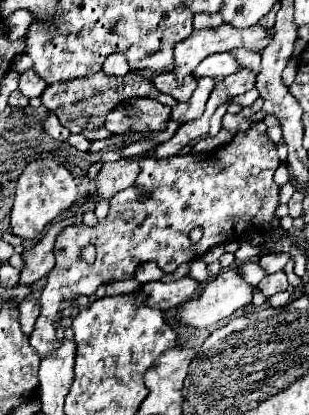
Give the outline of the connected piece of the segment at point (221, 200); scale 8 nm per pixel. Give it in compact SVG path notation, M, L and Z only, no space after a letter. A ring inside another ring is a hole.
M253 120L249 130L237 132L235 138L225 144L219 146L211 152L203 152L203 154L187 154L187 156L167 156L167 158L155 158L155 156L147 156L141 154L139 156L139 176L135 180L135 184L131 188L125 188L121 192L117 192L109 202L109 214L105 220L99 220L97 226L89 228L89 226L65 226L57 240L55 240L55 268L49 272L47 276L47 286L39 298L41 304L41 314L35 322L35 330L29 336L29 342L33 346L33 350L45 358L47 354L55 352L59 348L59 340L55 338L55 314L61 312L61 308L69 308L73 300L77 300L77 296L85 294L91 296L95 294L97 286L107 284L107 282L115 282L115 280L129 280L135 276L137 268L143 262L157 262L157 266L171 274L177 270L179 264L183 262L191 262L195 258L201 258L205 252L209 252L213 246L217 244L227 244L233 240L243 240L243 234L247 230L259 230L265 236L269 236L269 244L277 242L281 238L281 228L279 228L279 220L275 218L275 208L279 206L279 186L273 182L273 174L277 170L277 166L281 164L279 156L277 156L277 146L269 140L269 136L265 134L265 122L263 120ZM139 188L147 188L151 190L151 196L147 200L139 200ZM201 226L203 228L203 238L193 244L189 240L189 232L193 228ZM93 244L97 248L97 260L93 266L81 266L81 248Z

